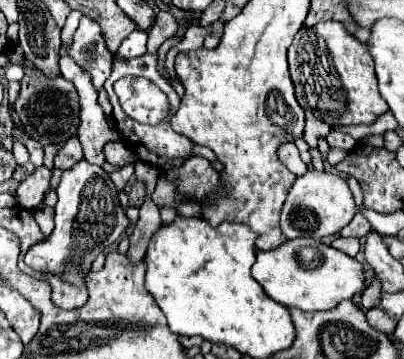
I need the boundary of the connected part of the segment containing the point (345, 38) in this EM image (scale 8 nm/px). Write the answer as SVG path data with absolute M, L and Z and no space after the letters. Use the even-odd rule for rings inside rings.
M318 22L310 28L302 26L288 48L288 64L298 104L330 126L372 124L388 110L386 100L378 92L374 60L366 52L366 42L354 38L338 22Z

